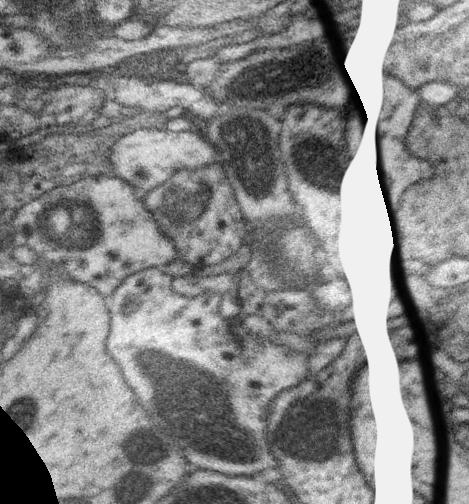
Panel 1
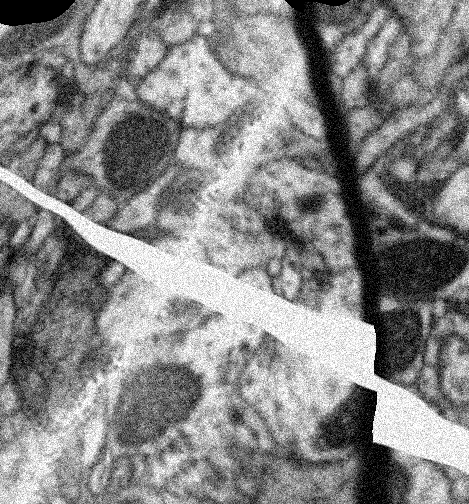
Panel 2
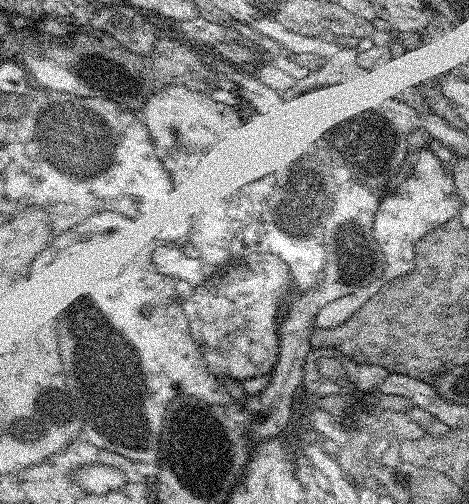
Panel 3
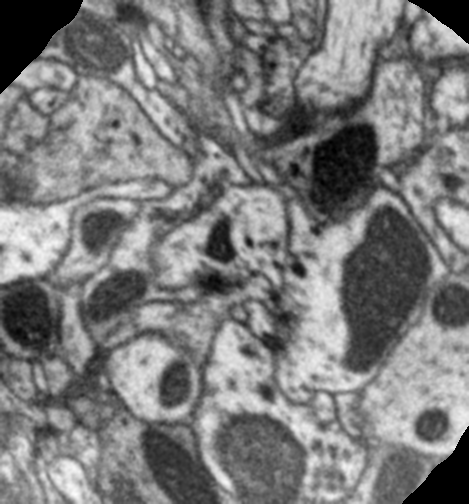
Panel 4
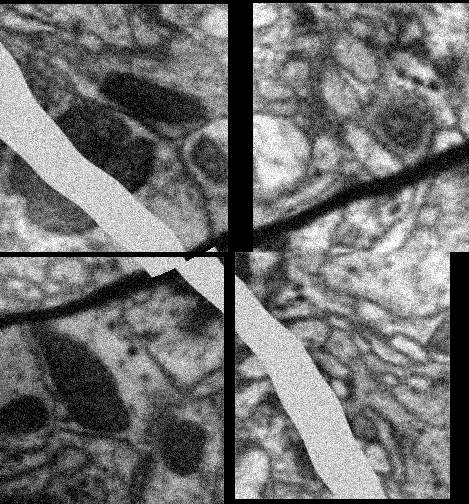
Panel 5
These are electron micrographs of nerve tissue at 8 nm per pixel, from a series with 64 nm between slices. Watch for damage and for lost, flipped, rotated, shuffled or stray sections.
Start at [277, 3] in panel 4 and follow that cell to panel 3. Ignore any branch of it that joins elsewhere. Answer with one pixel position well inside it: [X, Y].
[346, 493]

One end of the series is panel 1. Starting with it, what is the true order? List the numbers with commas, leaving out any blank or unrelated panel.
1, 3, 2, 4, 5

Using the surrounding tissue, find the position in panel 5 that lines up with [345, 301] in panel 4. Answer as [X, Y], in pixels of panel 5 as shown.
[89, 345]

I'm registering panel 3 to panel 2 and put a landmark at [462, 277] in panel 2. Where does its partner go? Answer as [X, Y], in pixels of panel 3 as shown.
[190, 499]

